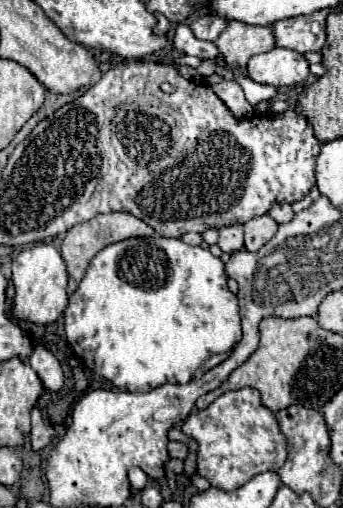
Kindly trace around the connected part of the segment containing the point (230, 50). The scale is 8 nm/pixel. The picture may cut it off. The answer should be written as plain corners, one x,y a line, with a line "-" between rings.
230,21
216,39
216,45
230,69
246,69
252,55
266,53
276,47
272,25
248,25

